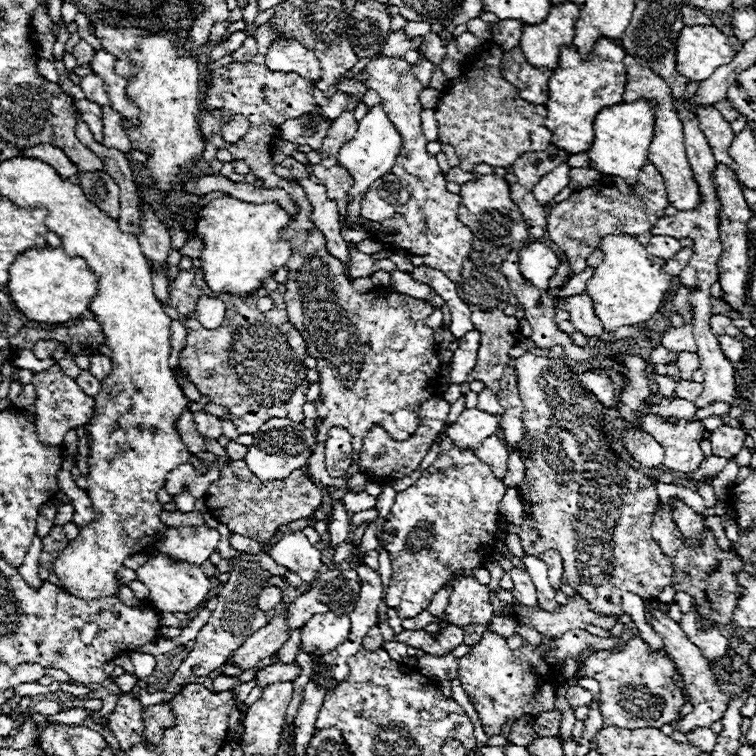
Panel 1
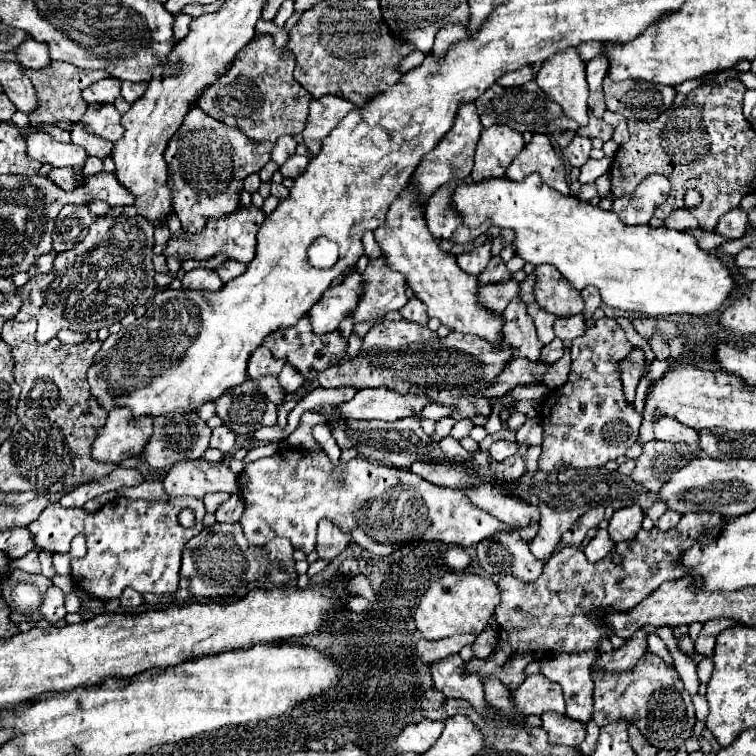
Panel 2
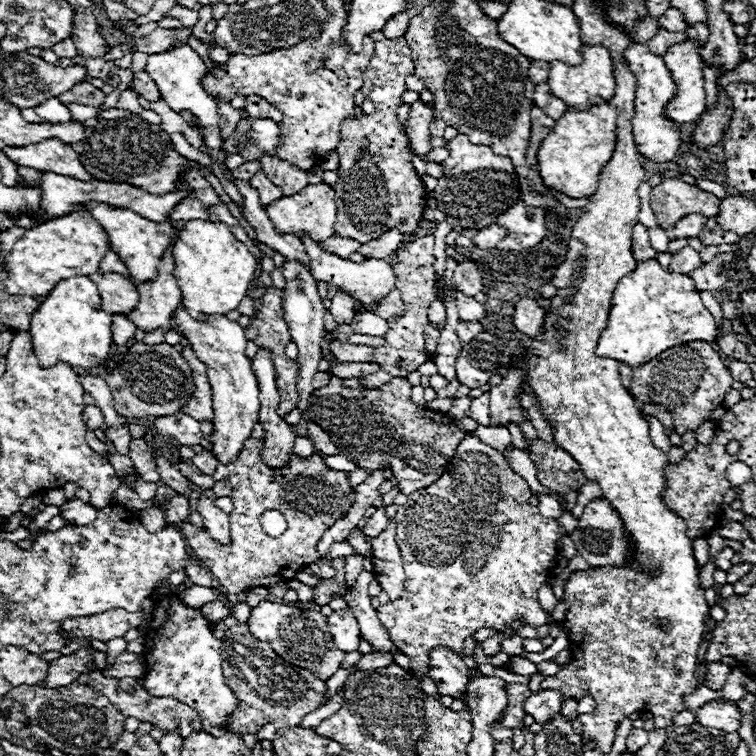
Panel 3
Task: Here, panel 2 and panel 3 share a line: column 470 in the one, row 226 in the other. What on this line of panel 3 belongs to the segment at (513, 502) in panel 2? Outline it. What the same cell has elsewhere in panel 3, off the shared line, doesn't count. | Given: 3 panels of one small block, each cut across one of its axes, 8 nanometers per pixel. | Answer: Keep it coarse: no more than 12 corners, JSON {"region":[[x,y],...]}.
{"region":[[490,224],[474,238],[480,248],[496,248],[506,234],[500,224]]}

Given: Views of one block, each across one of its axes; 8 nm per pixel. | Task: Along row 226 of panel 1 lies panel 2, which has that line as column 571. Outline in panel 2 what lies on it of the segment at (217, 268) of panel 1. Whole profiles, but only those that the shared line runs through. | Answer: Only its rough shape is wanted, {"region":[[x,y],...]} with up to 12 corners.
{"region":[[540,176],[462,184],[462,224],[514,232],[610,308],[710,314],[734,290],[694,236],[626,226]]}

